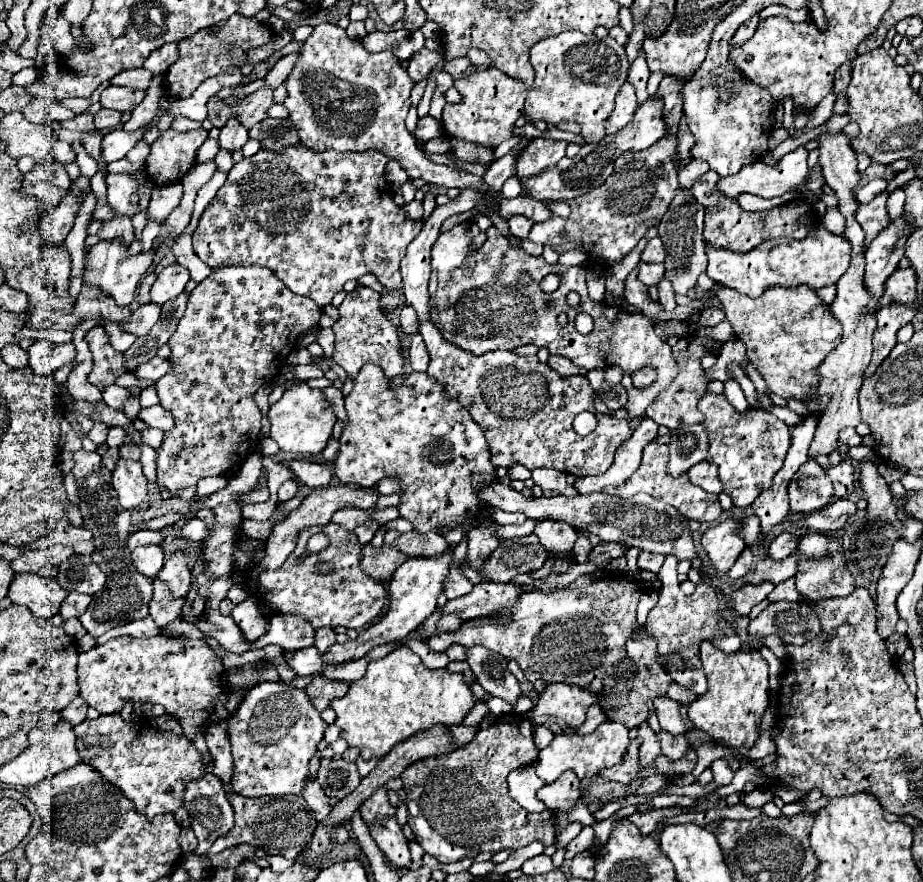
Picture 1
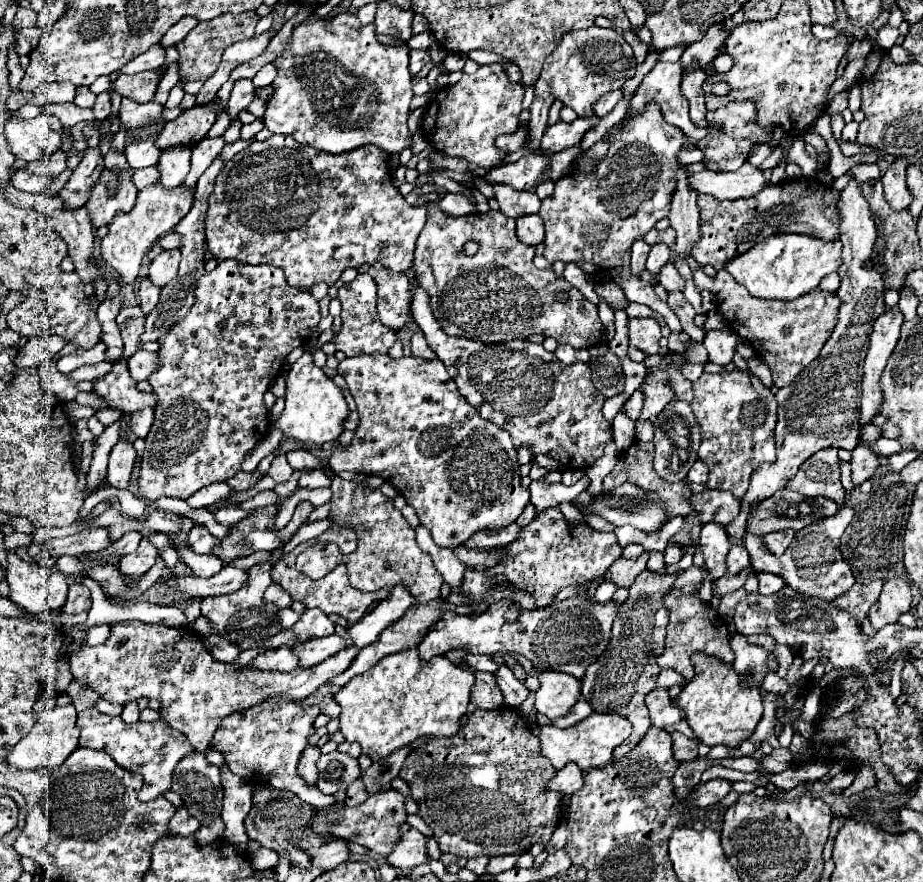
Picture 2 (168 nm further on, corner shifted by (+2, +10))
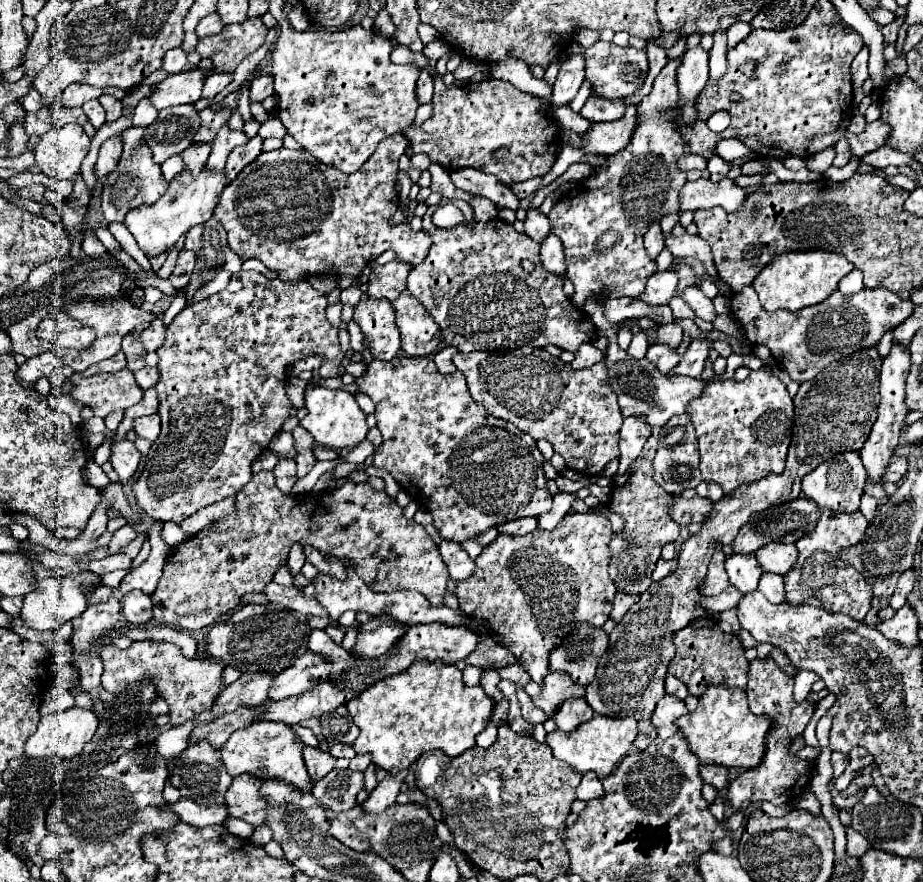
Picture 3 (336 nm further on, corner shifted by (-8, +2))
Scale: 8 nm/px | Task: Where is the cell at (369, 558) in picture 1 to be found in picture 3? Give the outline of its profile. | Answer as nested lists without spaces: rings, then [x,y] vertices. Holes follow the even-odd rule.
[[[261,471],[251,477],[251,481],[235,497],[235,513],[227,519],[219,519],[207,525],[193,537],[187,537],[179,543],[165,561],[163,575],[155,593],[151,595],[155,621],[169,627],[179,627],[183,631],[199,631],[207,625],[213,625],[217,617],[235,609],[243,595],[263,593],[265,585],[273,581],[273,575],[279,567],[287,563],[289,549],[293,543],[311,545],[323,555],[333,555],[341,561],[353,565],[355,573],[377,593],[393,593],[401,589],[413,589],[427,597],[431,605],[443,605],[443,593],[447,591],[447,567],[439,555],[437,545],[429,537],[423,525],[413,519],[403,517],[403,509],[393,503],[387,493],[375,491],[369,483],[347,481],[343,487],[323,491],[317,497],[313,493],[291,497],[275,485],[271,471]]]

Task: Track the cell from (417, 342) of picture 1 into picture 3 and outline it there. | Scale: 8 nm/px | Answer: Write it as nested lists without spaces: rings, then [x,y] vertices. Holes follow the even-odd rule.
[[[443,347],[441,351],[437,351],[437,353],[433,355],[433,361],[435,361],[439,373],[449,375],[449,373],[455,373],[455,371],[457,371],[457,367],[453,365],[453,355],[455,355],[455,353],[457,353],[457,349],[453,349],[453,347]]]

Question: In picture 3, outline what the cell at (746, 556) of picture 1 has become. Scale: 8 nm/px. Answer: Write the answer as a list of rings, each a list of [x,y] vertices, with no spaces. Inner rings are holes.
[[[731,555],[725,559],[725,571],[729,575],[729,581],[733,587],[737,587],[741,593],[749,593],[757,589],[759,577],[763,569],[755,561],[755,555]]]

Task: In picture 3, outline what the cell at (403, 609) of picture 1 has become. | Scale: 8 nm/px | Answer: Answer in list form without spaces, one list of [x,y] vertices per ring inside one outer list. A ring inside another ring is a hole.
[[[311,651],[303,657],[295,659],[291,667],[287,667],[283,673],[277,675],[269,689],[269,701],[281,701],[299,693],[305,693],[307,689],[313,689],[319,685],[319,681],[327,679],[327,673],[331,671],[331,665],[323,661],[323,657],[315,657]]]

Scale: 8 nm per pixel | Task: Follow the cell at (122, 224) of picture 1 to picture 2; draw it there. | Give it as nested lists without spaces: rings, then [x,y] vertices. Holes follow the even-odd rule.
[[[103,169],[97,185],[91,191],[89,201],[85,203],[91,225],[95,229],[101,225],[109,225],[117,211],[129,213],[133,209],[137,189],[131,181],[131,173],[133,173],[131,169],[123,173]]]

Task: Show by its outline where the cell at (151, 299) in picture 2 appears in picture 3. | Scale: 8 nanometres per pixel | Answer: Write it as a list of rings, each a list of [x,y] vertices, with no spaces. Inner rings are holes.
[[[157,315],[157,319],[141,333],[139,341],[143,343],[145,351],[157,351],[165,339],[165,327],[163,327],[163,315]]]

